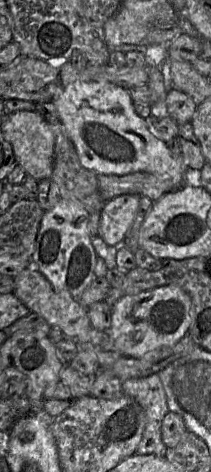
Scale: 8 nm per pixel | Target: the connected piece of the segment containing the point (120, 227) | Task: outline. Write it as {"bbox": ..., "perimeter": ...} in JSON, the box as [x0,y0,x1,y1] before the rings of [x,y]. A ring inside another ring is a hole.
{"bbox":[99,194,140,246],"perimeter":[[[122,194],[104,203],[100,212],[99,237],[108,246],[124,242],[138,210],[140,197]]]}

